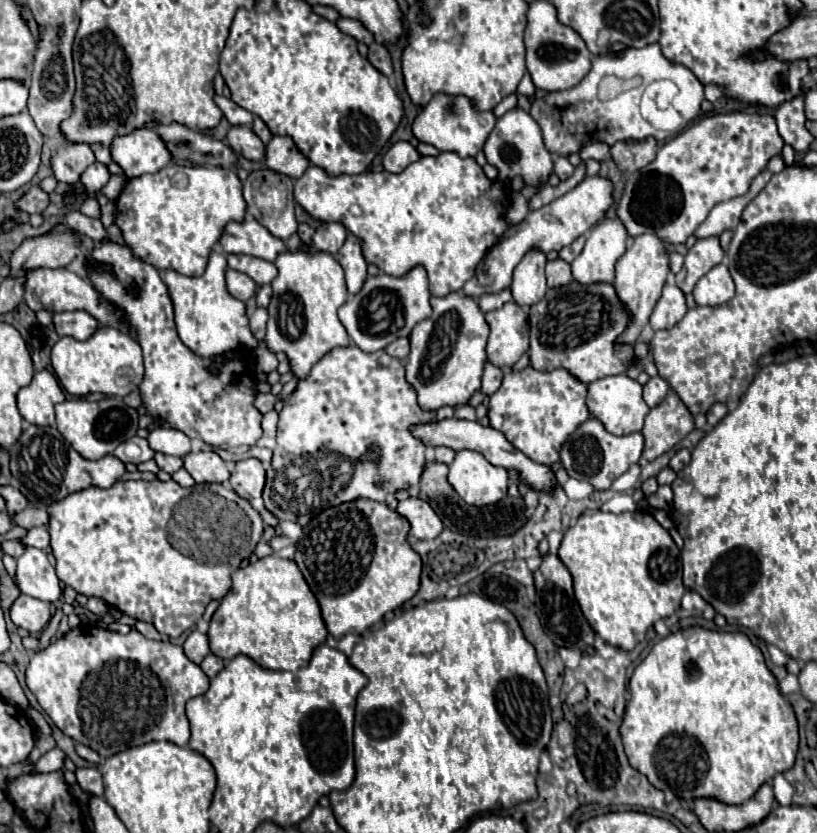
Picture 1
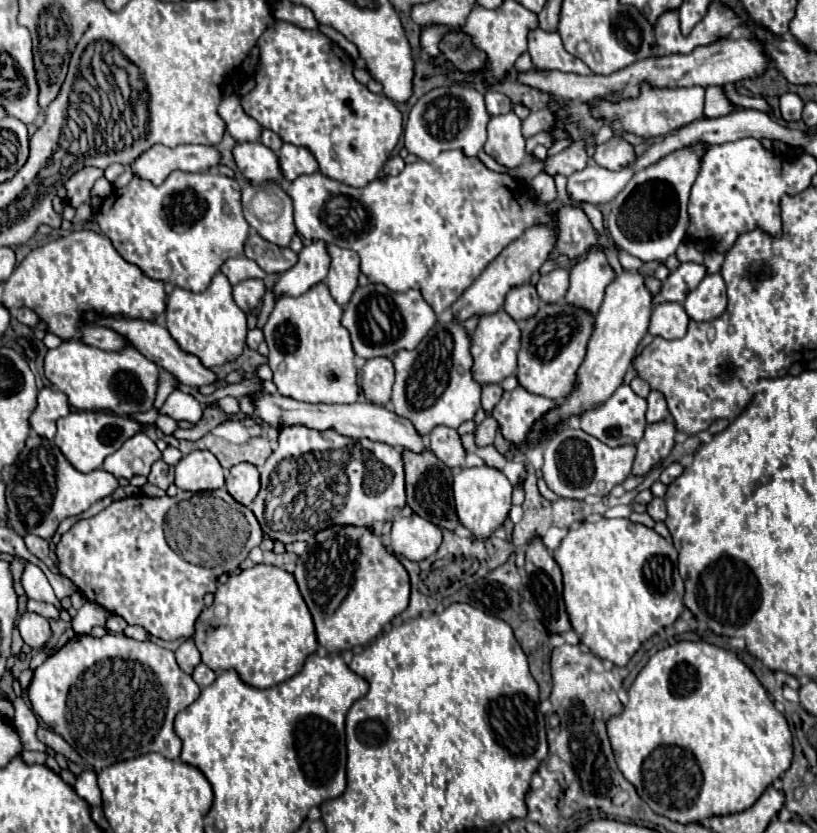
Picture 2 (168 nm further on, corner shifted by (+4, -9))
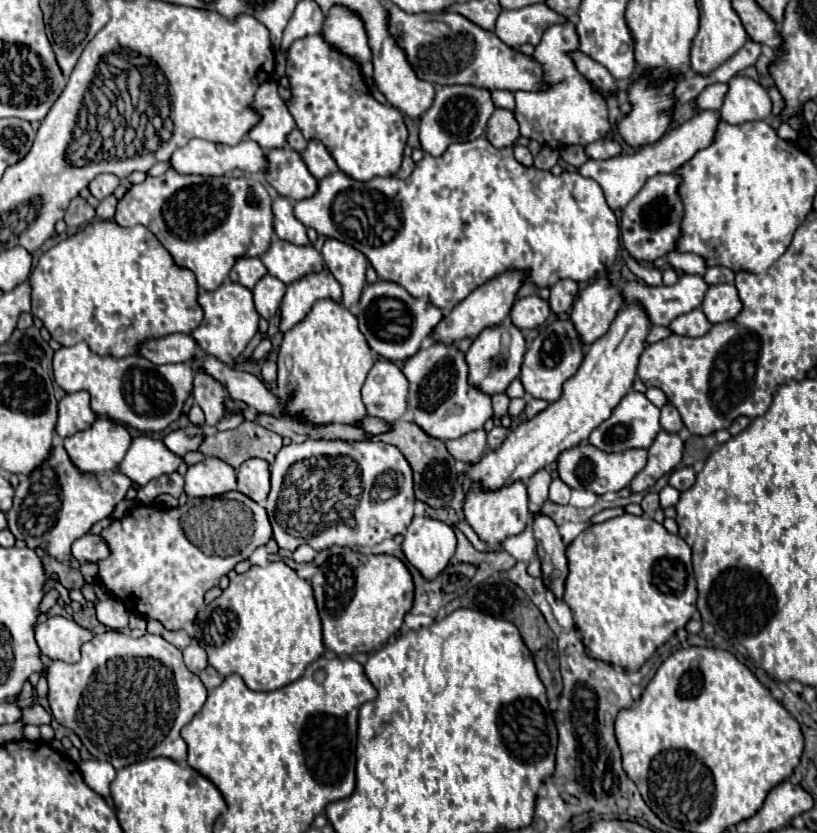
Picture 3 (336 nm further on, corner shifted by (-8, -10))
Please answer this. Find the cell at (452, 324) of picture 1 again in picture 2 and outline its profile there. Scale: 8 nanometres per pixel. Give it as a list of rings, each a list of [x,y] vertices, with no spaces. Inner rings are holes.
[[[447,321],[447,323],[437,323],[423,337],[423,341],[417,345],[415,351],[403,349],[393,357],[393,367],[395,367],[395,385],[393,385],[393,395],[391,395],[393,411],[397,415],[403,415],[405,419],[411,419],[411,423],[413,423],[415,431],[419,431],[419,435],[427,437],[439,425],[457,429],[463,421],[473,419],[475,411],[481,407],[481,385],[475,383],[471,377],[473,359],[469,353],[469,345],[471,345],[471,339],[467,337],[463,325],[459,325],[455,321]]]

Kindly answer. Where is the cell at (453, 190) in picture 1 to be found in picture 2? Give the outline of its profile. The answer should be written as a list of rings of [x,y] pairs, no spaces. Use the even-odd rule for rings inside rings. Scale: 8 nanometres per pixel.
[[[459,149],[443,151],[435,163],[417,159],[415,163],[405,165],[399,175],[375,179],[365,187],[347,187],[345,183],[327,179],[323,173],[315,171],[287,183],[285,191],[293,199],[295,227],[303,239],[325,241],[329,245],[353,249],[361,259],[361,271],[369,277],[371,283],[381,283],[395,293],[419,289],[423,299],[437,315],[449,309],[459,299],[459,295],[483,273],[483,269],[511,241],[519,239],[519,235],[523,235],[523,231],[533,225],[555,227],[557,239],[549,259],[565,255],[575,261],[587,251],[597,249],[607,255],[607,261],[617,275],[623,273],[617,255],[611,249],[599,245],[599,235],[581,207],[565,205],[559,199],[541,203],[531,195],[525,183],[513,179],[509,173],[495,173],[487,169],[479,157],[467,157]]]

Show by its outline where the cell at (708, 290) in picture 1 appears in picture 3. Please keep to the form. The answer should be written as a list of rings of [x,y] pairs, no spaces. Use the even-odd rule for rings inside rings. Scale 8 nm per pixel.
[[[713,284],[709,286],[705,300],[701,304],[703,314],[711,324],[729,322],[741,312],[741,300],[733,284]]]

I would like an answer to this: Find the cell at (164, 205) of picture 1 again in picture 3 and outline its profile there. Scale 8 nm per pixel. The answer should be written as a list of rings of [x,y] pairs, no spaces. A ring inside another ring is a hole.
[[[167,170],[163,176],[145,178],[145,182],[135,184],[119,200],[115,222],[119,226],[145,226],[173,256],[179,268],[187,268],[195,274],[199,288],[215,290],[229,276],[237,258],[243,256],[261,256],[273,238],[273,220],[271,220],[271,196],[265,186],[251,178],[205,178],[205,176],[181,176],[175,170]]]

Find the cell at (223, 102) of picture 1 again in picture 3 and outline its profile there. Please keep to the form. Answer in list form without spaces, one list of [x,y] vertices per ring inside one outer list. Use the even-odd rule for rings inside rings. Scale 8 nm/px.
[[[261,84],[255,92],[251,108],[257,112],[259,122],[249,130],[249,138],[255,140],[263,150],[285,146],[285,136],[295,128],[295,120],[287,112],[283,98],[277,94],[277,84]]]

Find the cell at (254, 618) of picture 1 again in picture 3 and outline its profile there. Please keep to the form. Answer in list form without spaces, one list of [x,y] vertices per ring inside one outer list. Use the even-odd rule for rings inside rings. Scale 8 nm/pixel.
[[[269,562],[269,566],[265,568],[251,566],[245,574],[239,574],[235,580],[231,580],[215,602],[201,608],[195,620],[195,630],[197,642],[209,656],[209,664],[221,676],[239,674],[251,690],[271,692],[299,680],[305,668],[325,652],[313,588],[307,580],[299,578],[295,570],[291,570],[285,562]]]

